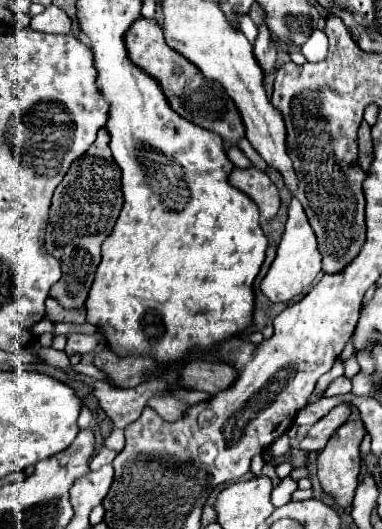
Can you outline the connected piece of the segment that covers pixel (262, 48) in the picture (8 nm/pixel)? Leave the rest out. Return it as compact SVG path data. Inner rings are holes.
M265 18L263 22L257 26L259 34L257 34L257 40L255 40L255 56L261 64L261 68L265 70L265 74L269 74L269 70L275 66L275 58L277 58L277 50L275 50L275 44L271 40L271 32L265 24Z

